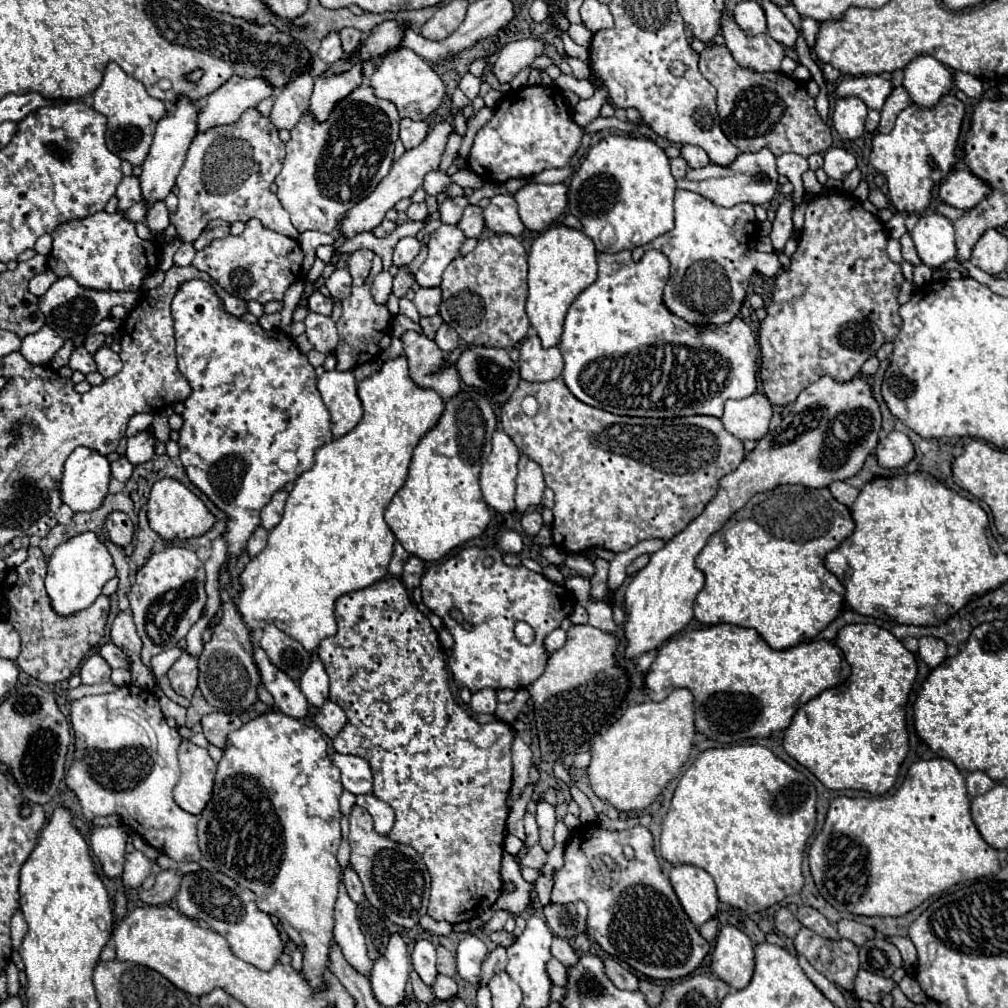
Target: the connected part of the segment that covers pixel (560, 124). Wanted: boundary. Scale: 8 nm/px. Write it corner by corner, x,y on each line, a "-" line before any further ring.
528,85
504,95
494,117
476,133
468,167
486,183
506,183
510,179
532,177
546,169
568,167
580,149
582,135
584,129
572,119
564,95
554,85

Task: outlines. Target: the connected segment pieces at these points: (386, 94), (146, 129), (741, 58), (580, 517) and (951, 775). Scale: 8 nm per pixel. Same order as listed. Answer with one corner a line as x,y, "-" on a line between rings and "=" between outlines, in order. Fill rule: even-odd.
392,47
380,57
380,65
374,71
372,77
368,77
368,85
374,89
374,95
380,99
386,99
396,105
400,119
412,119
412,121
422,121
426,119
434,109
444,99
444,83
440,77
432,71
432,67
414,51
408,47
=
110,63
104,71
104,81
100,87
92,93
94,97
94,109
102,113
108,119
108,129
106,129
106,147
118,155
122,161
128,161
132,167
140,165
152,145
152,137
156,131
156,125
160,119
166,117
166,105
154,97
148,95
146,87
136,81
134,77
126,75
116,63
-
116,135
122,135
120,141
116,141
=
728,9
720,19
720,35
724,37
726,49
732,53
732,57
740,67
758,73
780,71
780,61
784,59
784,47
778,41
774,41
768,33
748,37
738,27
734,15
=
562,377
552,379
552,381
546,381
546,383
520,381
518,391
512,395
510,403
506,403
506,405
502,407
502,417
500,417
500,419
502,419
502,427
504,427
506,435
508,435
530,459
534,459
534,461
542,467
542,471
544,471
544,481
546,481
546,485
548,485
548,487
554,491
554,495
556,495
556,517
554,517
556,527
554,527
554,523
552,523
552,535
554,535
554,531
556,531
556,535
554,535
554,545
556,545
558,549
566,551
566,553
584,553
584,551
588,551
588,549
592,549
592,547
606,547
606,549
610,549
610,551
614,551
614,553
620,553
620,551
628,551
630,547
634,547
636,543
640,543
640,541
644,541
644,539
652,539
652,537
660,537
660,539
666,539
666,541
672,539
676,533
680,533
682,529
686,529
686,527
704,511
704,507
706,507
706,505
716,497
716,493
718,493
718,481
720,481
724,475
736,471
738,465
740,465
742,459
744,459
742,441
736,439
734,435
730,435
730,433
724,429
724,425
722,425
722,421
720,421
718,417
694,415
694,417
676,417
676,419
642,419
642,417
620,417
620,415
612,415
612,413
608,413
608,411
590,407
590,405
586,405
586,403
574,399
574,395
570,395
568,387
564,385
-
526,395
532,395
532,397
538,401
538,405
540,405
540,409
538,409
538,413
536,413
534,417
528,417
528,415
522,411
522,407
520,407
520,403
522,403
522,399
524,399
=
928,759
910,765
904,783
886,797
836,797
826,823
808,851
810,871
820,895
838,911
852,915
900,917
934,893
960,881
994,875
1000,869
998,851
984,843
970,817
964,775
948,759

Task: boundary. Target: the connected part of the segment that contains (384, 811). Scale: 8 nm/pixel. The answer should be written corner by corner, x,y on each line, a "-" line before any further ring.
366,793
366,795
356,795
356,805
366,809
374,817
374,827
380,835
388,835
388,831
394,825
394,811
388,803
376,799
372,793

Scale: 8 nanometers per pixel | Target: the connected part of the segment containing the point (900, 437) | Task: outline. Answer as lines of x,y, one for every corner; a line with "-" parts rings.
892,431
878,441
876,459
882,467
898,469
908,465
912,457
914,457
914,447
902,431

